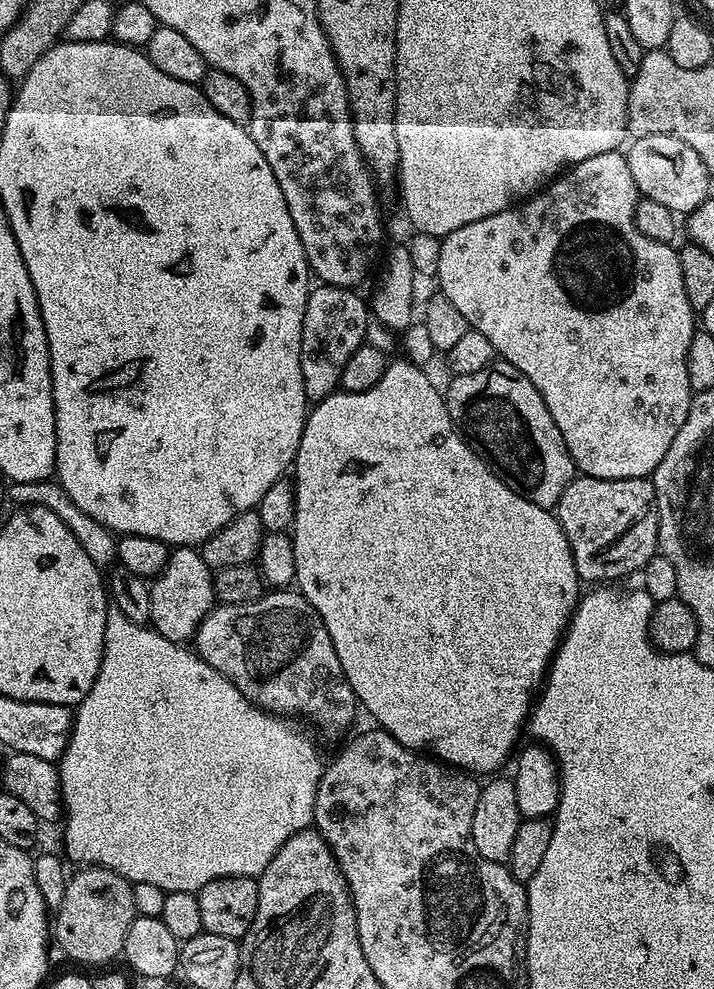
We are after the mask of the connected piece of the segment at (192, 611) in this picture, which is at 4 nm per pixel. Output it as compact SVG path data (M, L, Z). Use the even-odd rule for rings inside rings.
M176 546L169 551L166 566L150 584L150 624L162 638L184 646L195 637L198 626L217 603L213 575L195 547Z

